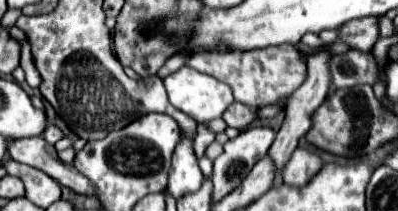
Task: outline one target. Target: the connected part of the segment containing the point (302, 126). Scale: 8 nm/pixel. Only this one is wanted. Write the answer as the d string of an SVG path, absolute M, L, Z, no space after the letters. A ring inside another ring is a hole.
M314 53L314 55L308 55L306 57L306 63L308 63L308 77L306 81L302 83L300 89L296 89L290 99L288 99L288 105L286 105L286 117L284 117L284 123L270 147L270 157L274 157L274 163L276 163L276 179L274 179L274 185L280 185L282 183L282 175L280 175L280 169L284 167L284 163L288 161L288 157L292 155L292 151L298 147L298 141L310 131L312 127L312 115L314 111L324 103L326 99L326 93L328 93L328 85L330 85L330 69L328 69L328 59L330 55L328 53Z

